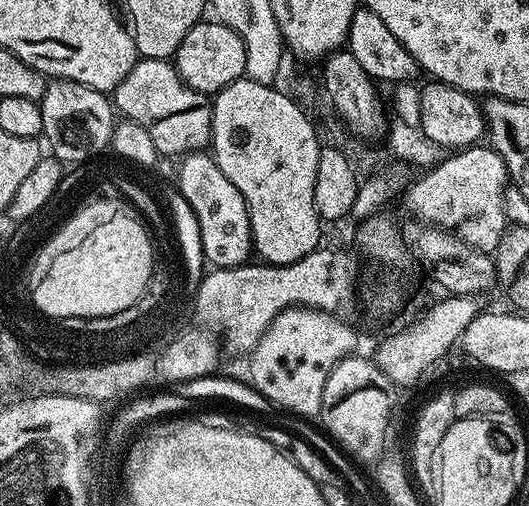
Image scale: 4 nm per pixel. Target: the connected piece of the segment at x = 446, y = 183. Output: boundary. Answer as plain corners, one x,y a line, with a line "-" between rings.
477,143
446,156
440,165
429,168
423,175
425,177
413,180
407,190
409,207
418,216
429,217
432,223
460,221
454,229
465,244
483,253
495,254
506,228
503,196
510,179
497,153

